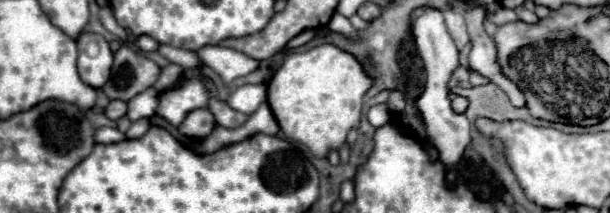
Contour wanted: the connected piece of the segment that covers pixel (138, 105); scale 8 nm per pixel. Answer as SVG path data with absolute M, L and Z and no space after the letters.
M154 87L138 93L138 97L132 97L128 101L128 119L138 121L138 119L150 119L156 113L158 107L158 91Z

